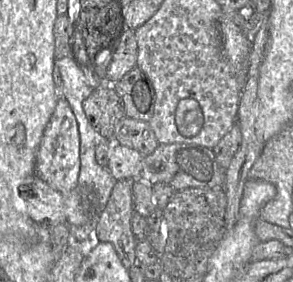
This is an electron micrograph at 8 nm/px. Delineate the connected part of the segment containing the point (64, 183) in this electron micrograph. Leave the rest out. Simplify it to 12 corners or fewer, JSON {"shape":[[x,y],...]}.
{"shape":[[59,96],[35,176],[66,194],[78,185],[80,136]]}

